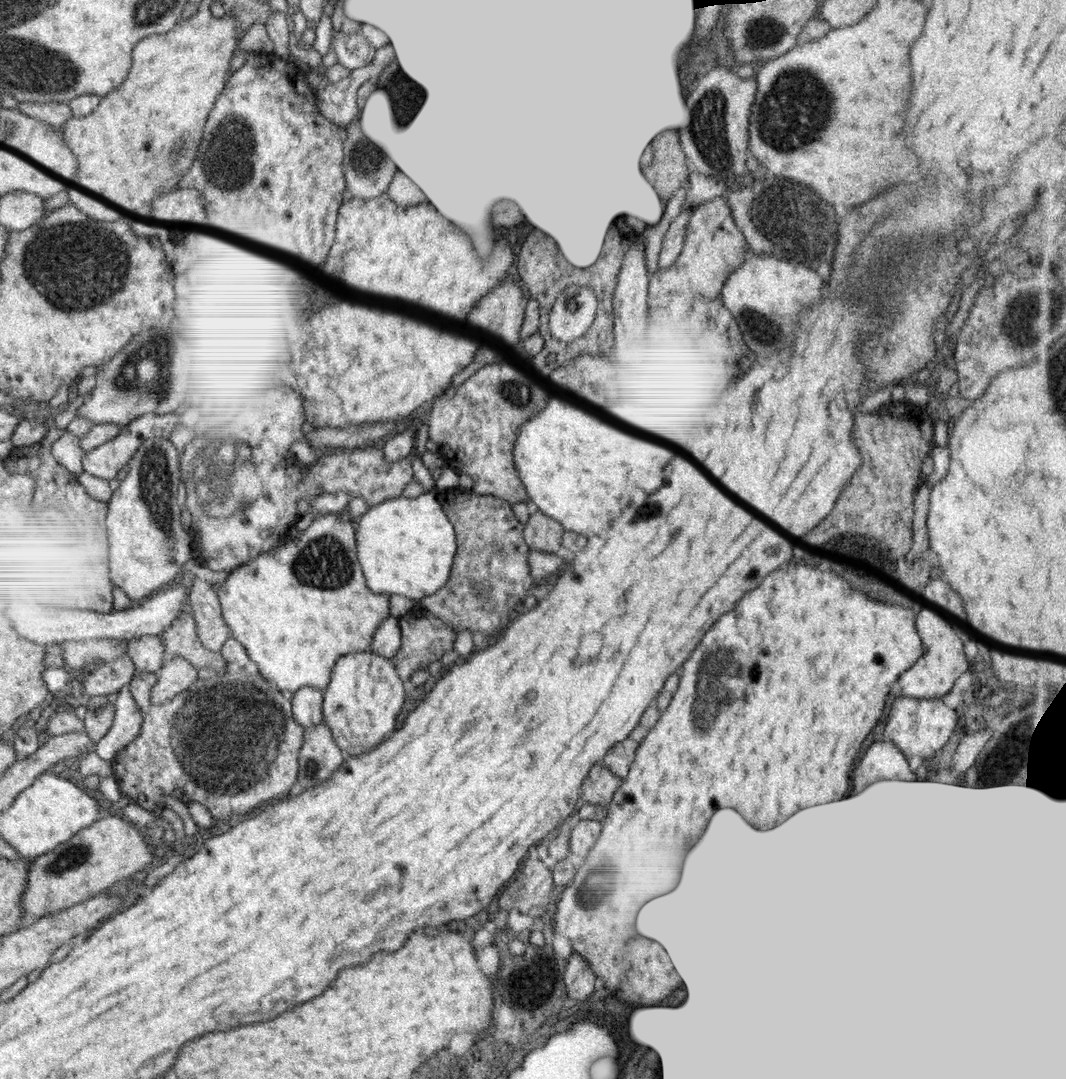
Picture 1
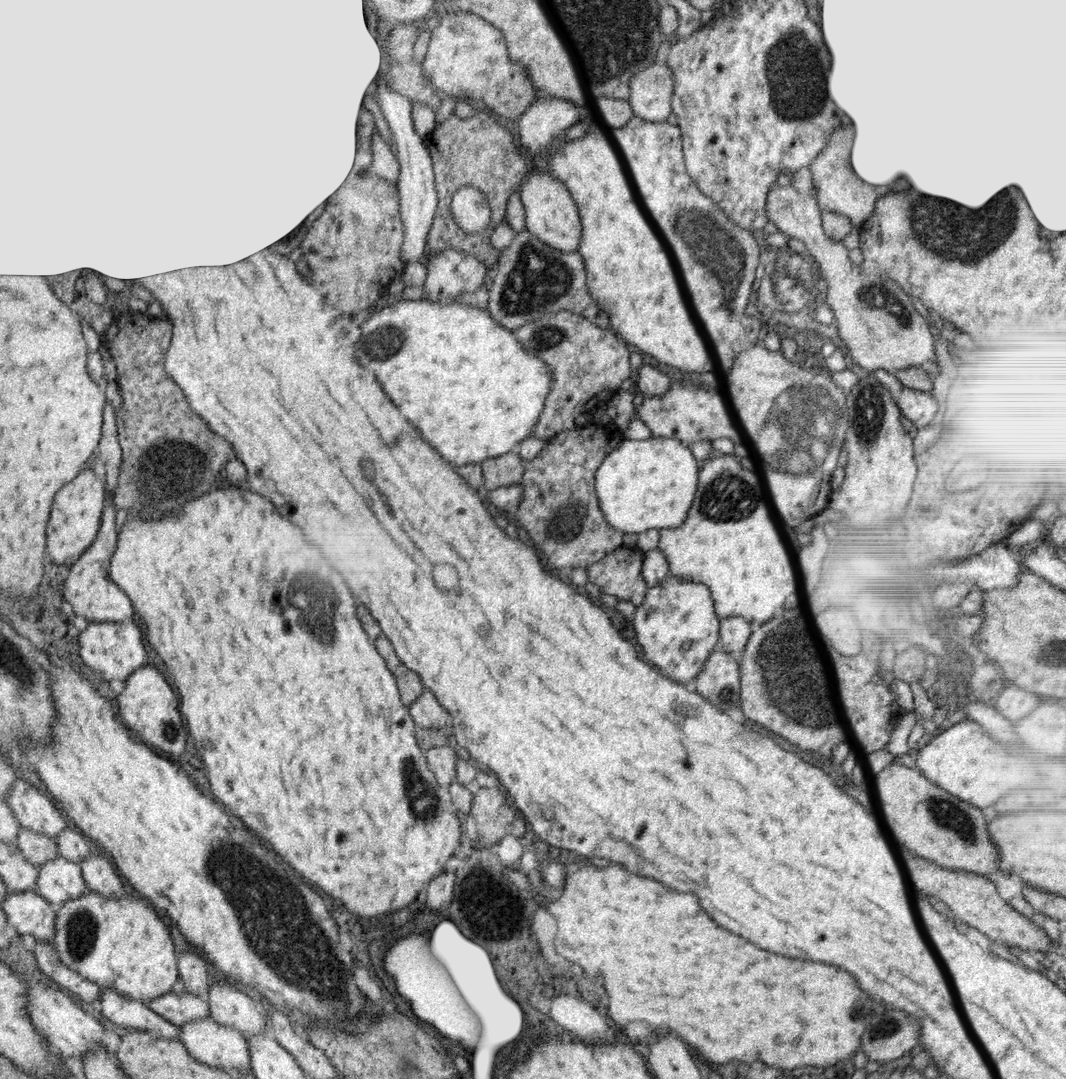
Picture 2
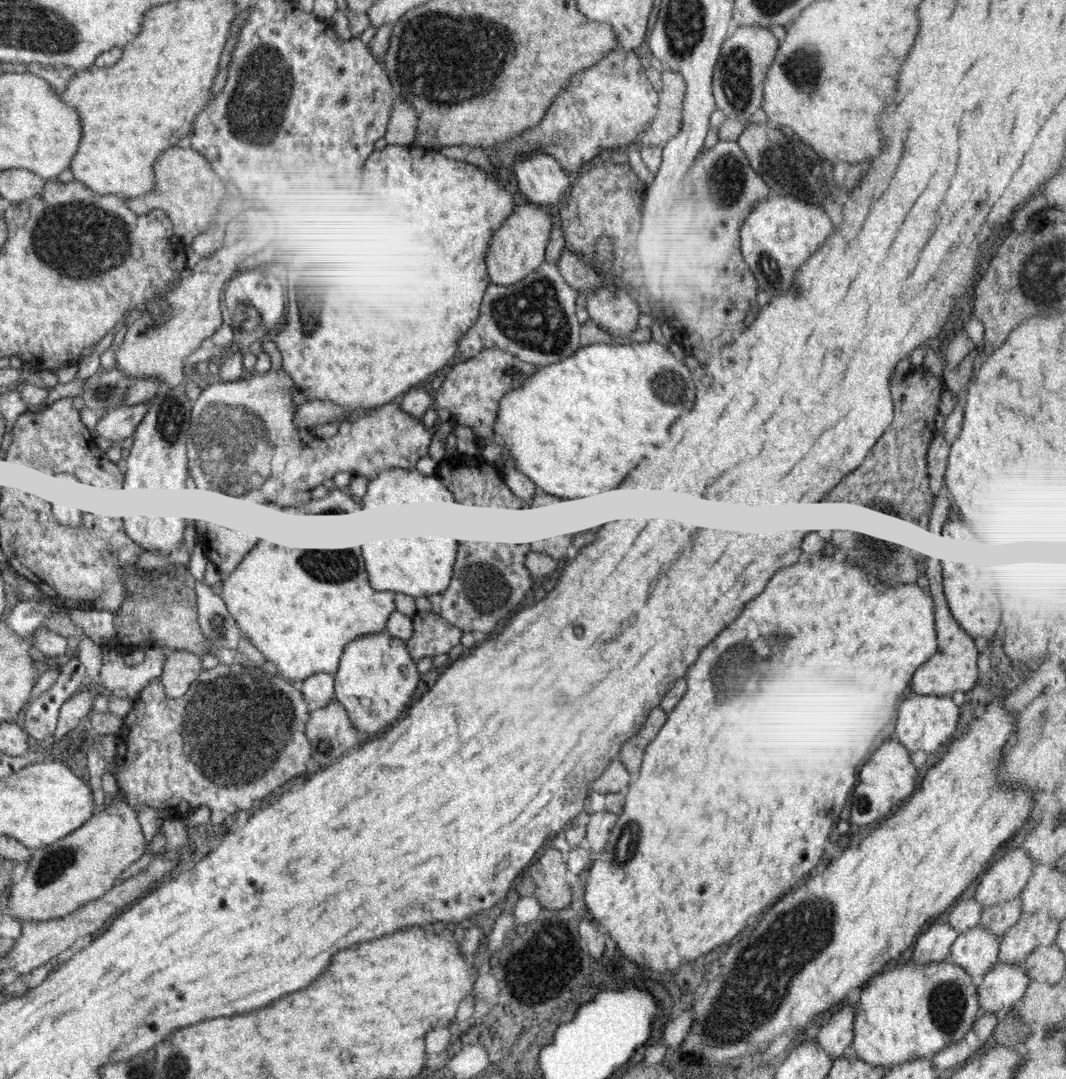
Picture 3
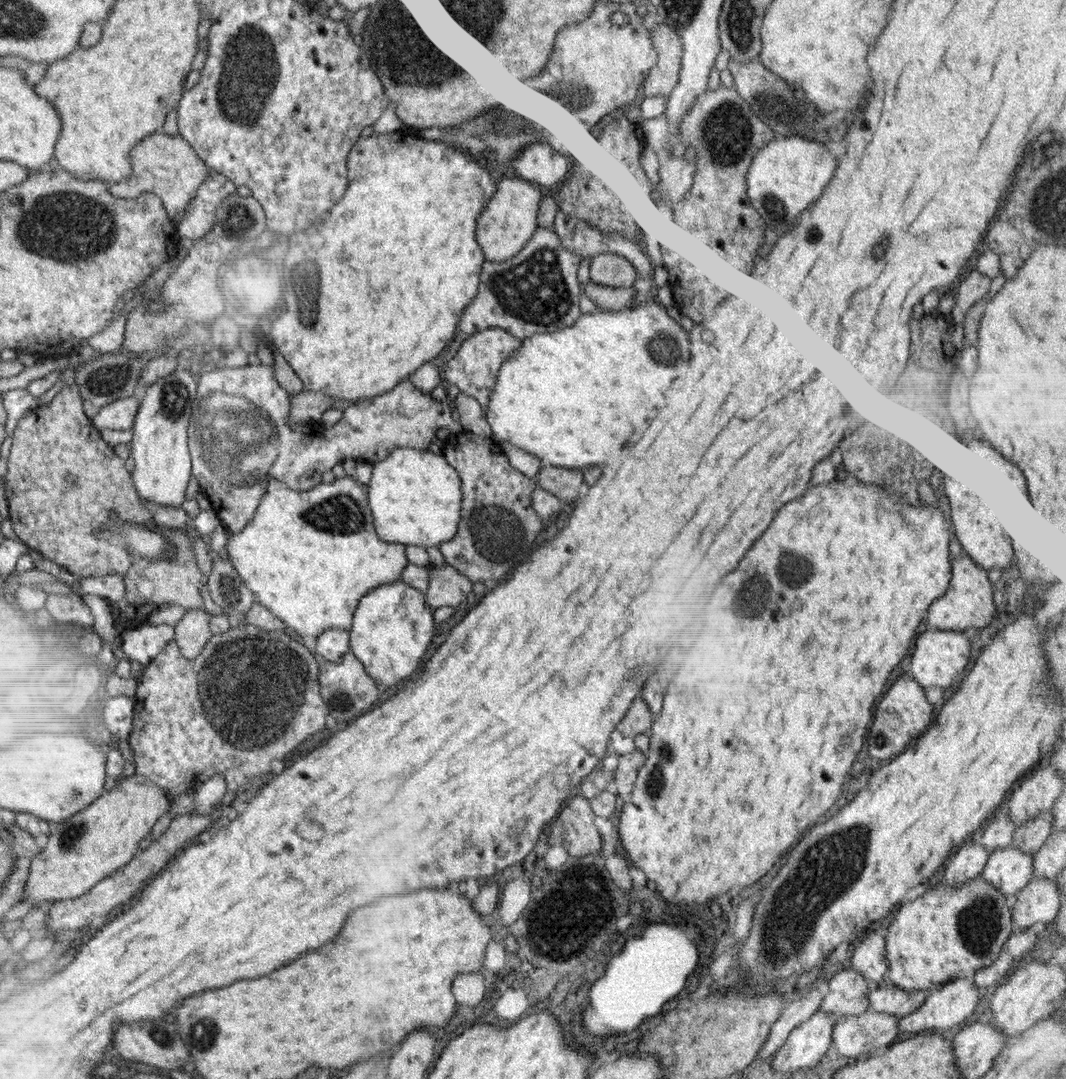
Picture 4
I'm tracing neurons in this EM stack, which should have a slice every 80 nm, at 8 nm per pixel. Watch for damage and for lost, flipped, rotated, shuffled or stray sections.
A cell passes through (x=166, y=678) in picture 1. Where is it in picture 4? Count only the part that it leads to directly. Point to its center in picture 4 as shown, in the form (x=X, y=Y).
(x=192, y=634)

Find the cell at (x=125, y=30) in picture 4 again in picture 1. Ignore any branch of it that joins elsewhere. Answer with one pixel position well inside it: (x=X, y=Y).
(x=140, y=142)

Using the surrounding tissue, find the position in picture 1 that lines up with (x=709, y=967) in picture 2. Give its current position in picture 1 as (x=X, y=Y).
(x=314, y=1037)

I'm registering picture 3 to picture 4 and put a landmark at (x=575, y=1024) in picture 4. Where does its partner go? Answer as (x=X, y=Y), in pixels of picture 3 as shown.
(x=538, y=1073)

